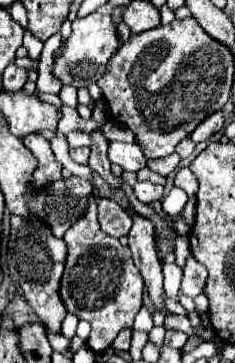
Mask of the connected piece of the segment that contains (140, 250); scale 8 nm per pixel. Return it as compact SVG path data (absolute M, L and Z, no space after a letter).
M131 211L131 217L133 217L133 227L131 227L131 231L129 231L129 249L131 249L131 253L133 253L135 267L137 267L137 269L141 271L141 275L143 275L145 287L147 287L147 291L149 291L149 297L153 299L155 309L157 309L157 311L163 311L163 313L167 315L167 311L165 311L165 307L163 307L165 289L163 289L161 261L159 261L159 257L157 257L157 249L155 249L155 225L153 225L149 219L137 215L135 211Z

